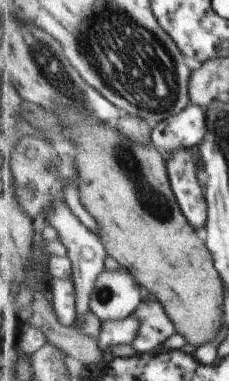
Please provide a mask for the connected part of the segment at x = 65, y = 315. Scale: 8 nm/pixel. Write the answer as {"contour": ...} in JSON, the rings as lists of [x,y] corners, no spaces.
{"contour":[[[72,278],[50,279],[51,305],[56,317],[65,325],[71,326],[77,320],[77,293]]]}

